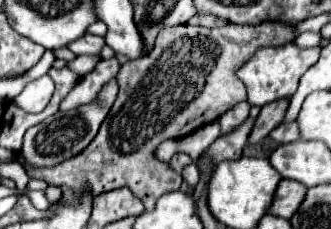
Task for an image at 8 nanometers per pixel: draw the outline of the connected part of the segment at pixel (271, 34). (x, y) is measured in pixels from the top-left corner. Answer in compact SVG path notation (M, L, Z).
M266 20L260 24L228 22L220 28L190 24L162 28L158 46L154 46L148 56L122 64L116 76L120 94L86 150L50 168L28 166L22 156L18 156L18 162L26 168L28 178L62 188L66 202L76 202L78 194L90 182L92 196L126 186L142 200L144 208L150 210L162 194L178 190L182 184L182 176L174 172L168 162L156 158L156 148L164 140L182 138L204 128L238 102L244 102L246 88L234 78L234 70L238 70L238 66L242 66L258 48L280 46L292 42L296 36L296 24L280 20Z

